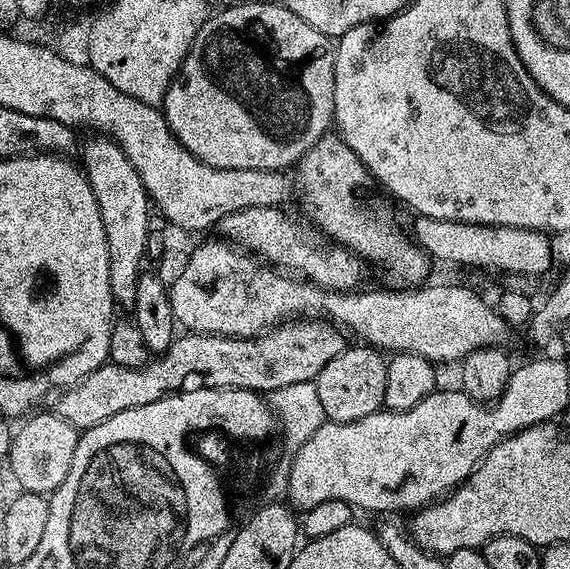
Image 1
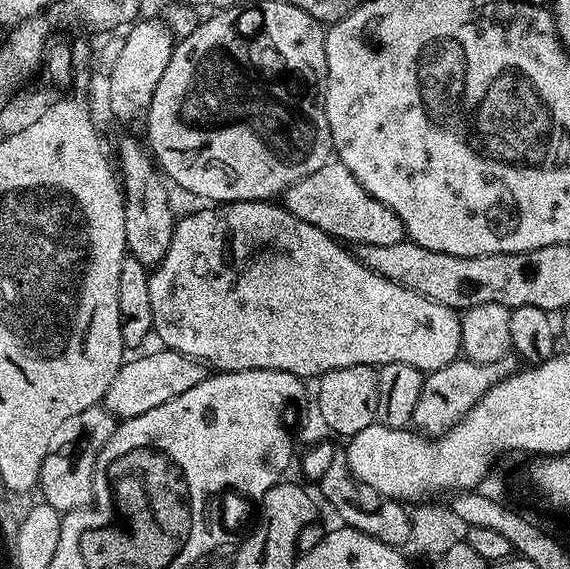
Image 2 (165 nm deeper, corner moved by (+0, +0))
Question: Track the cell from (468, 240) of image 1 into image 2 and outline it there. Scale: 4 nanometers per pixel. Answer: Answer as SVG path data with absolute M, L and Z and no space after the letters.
M338 162L324 164L318 170L314 170L314 174L306 174L306 178L291 184L282 194L282 204L290 214L294 214L294 218L302 218L302 222L310 222L310 226L318 226L318 230L335 236L341 242L353 244L352 246L361 244L394 246L394 242L405 239L406 236L398 214L394 214L394 210L390 210L385 204L375 200L360 185L358 178L354 178L354 174L350 174L350 170L346 170L346 166L342 166Z

